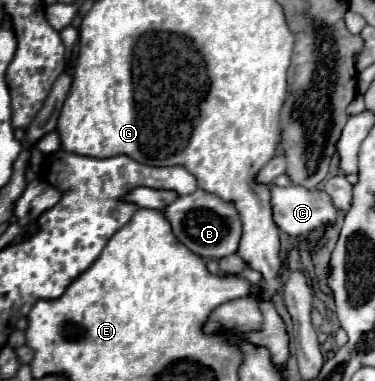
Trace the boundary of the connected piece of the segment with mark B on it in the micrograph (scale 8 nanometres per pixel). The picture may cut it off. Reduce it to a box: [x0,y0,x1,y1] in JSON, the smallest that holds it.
[165,189,241,259]

